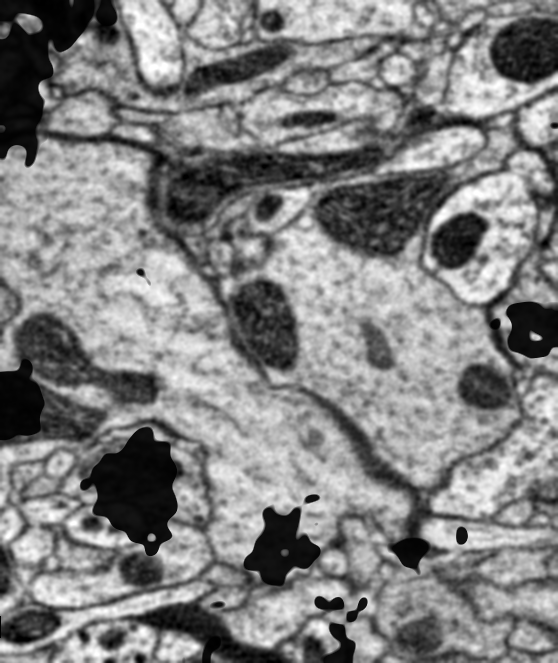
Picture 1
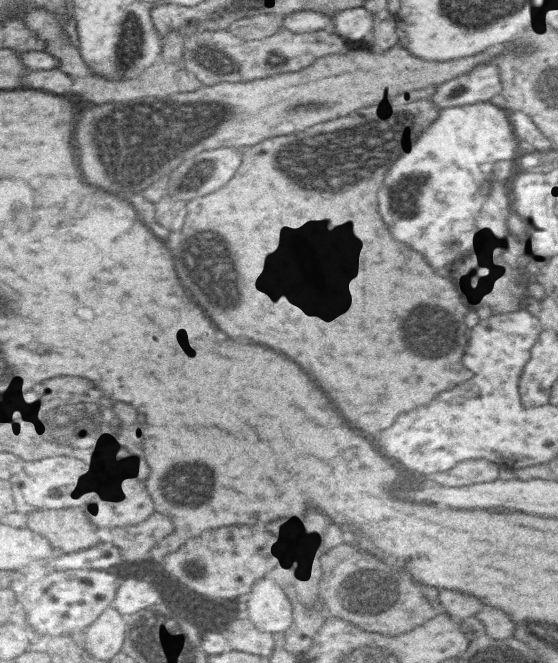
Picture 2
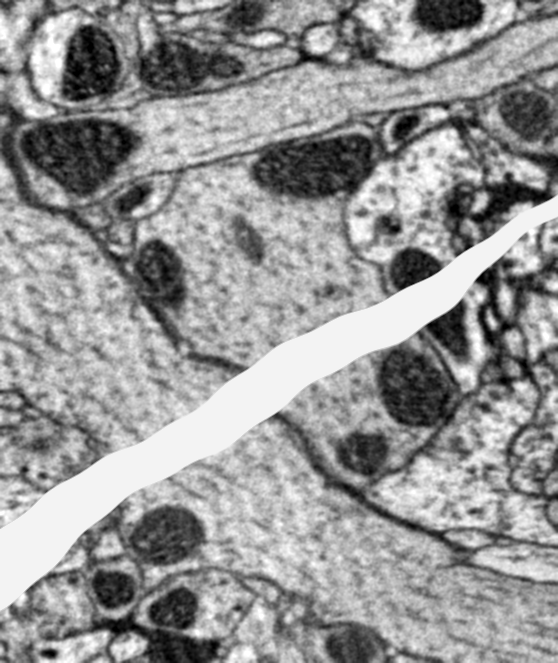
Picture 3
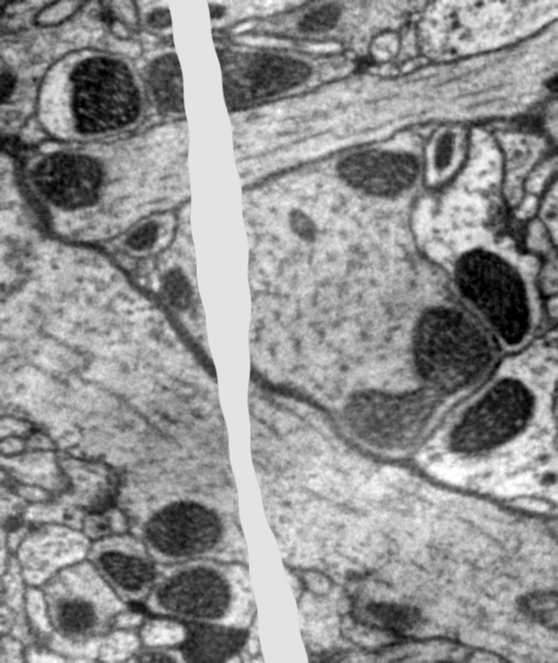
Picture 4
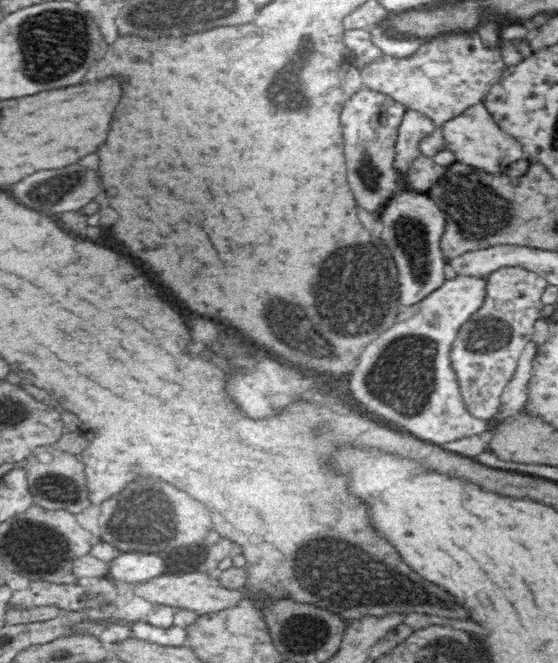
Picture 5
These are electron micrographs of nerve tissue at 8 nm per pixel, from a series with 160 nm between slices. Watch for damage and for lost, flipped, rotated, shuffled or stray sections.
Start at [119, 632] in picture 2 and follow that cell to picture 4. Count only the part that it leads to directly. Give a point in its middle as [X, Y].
[118, 646]

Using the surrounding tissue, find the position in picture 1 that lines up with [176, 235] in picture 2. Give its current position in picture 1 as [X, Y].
[223, 281]

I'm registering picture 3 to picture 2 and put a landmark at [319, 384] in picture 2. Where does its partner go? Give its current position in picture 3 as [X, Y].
[306, 442]

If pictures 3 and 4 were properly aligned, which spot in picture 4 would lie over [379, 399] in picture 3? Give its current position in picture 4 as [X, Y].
[423, 370]

